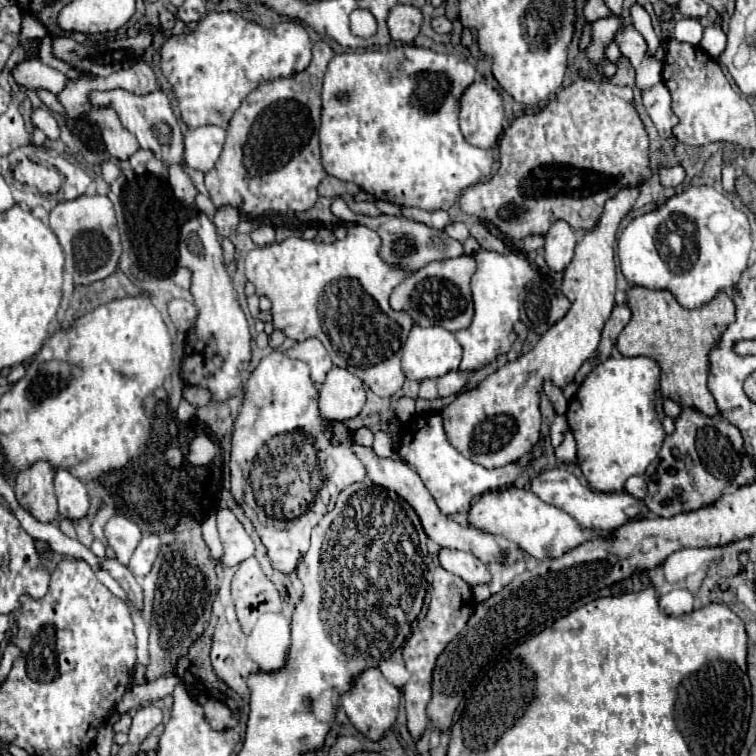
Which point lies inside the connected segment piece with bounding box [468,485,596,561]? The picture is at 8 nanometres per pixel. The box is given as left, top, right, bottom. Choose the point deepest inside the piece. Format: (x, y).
(542, 531)

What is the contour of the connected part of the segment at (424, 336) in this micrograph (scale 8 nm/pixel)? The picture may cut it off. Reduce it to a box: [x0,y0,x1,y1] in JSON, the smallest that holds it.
[402,325,462,381]

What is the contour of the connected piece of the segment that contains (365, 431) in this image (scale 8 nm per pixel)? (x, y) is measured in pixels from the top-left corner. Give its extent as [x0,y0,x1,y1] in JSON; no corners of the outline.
[353,427,374,447]

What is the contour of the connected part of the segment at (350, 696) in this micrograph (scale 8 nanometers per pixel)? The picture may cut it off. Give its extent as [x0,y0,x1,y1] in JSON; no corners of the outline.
[340,669,400,741]

